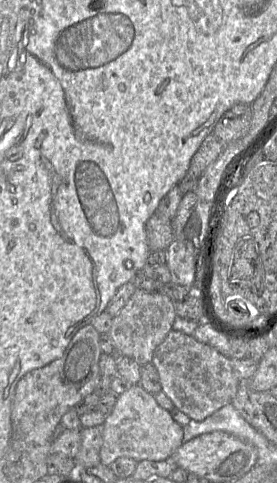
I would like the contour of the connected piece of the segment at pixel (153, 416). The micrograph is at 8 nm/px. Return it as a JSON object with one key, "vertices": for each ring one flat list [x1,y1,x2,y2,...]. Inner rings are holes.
{"vertices":[[137,383,117,396,112,412,105,418,100,463,109,466,119,457,129,457,137,462,165,460,183,443,183,427,172,418,169,411,158,405,153,394]]}

